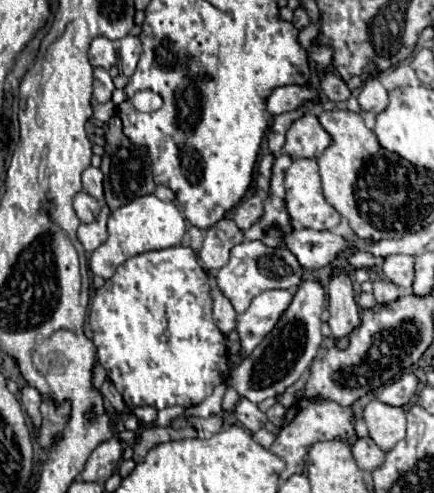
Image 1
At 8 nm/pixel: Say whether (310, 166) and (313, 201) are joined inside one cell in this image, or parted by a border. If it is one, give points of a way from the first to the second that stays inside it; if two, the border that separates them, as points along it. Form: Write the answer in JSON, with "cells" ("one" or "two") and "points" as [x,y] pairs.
{"cells":"one","points":[[309,184]]}

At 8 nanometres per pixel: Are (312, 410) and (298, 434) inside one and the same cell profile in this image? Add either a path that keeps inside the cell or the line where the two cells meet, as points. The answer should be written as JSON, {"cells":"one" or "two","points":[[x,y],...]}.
{"cells":"one","points":[[302,422]]}

